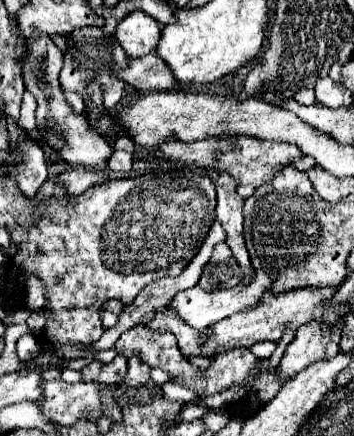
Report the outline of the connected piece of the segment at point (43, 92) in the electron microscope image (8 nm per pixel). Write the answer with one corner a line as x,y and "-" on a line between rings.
26,43
26,55
22,55
22,79
30,93
34,93
38,101
36,109
36,127
40,133
40,139
50,145
62,161
70,165
82,165
90,167
92,171
104,171
108,167
108,159
112,155
112,145
98,135
84,115
74,113
74,109
64,99
60,85
58,85
58,71
62,69
62,53
60,49
50,43

